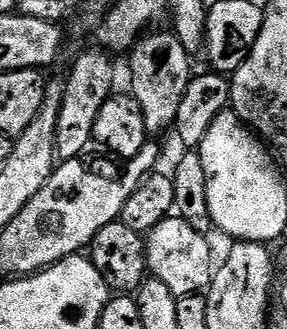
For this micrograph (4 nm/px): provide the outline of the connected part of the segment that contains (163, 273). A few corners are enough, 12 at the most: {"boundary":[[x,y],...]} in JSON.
{"boundary":[[177,215],[146,234],[150,276],[175,298],[210,289],[208,234]]}

